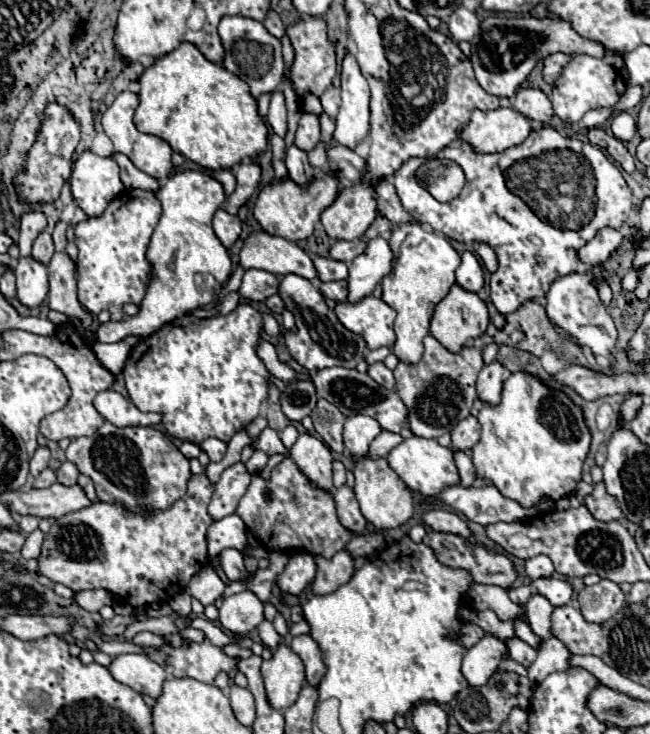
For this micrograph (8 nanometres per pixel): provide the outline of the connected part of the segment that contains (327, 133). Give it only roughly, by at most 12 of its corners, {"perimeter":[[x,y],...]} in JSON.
{"perimeter":[[324,112],[320,114],[322,140],[330,142],[334,122]]}

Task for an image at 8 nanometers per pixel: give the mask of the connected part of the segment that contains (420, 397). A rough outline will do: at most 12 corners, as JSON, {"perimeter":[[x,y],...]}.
{"perimeter":[[430,334],[418,364],[398,362],[412,432],[440,438],[472,410],[480,348]]}

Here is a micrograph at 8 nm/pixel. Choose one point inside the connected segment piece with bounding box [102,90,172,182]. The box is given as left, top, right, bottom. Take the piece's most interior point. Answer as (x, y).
(151, 154)

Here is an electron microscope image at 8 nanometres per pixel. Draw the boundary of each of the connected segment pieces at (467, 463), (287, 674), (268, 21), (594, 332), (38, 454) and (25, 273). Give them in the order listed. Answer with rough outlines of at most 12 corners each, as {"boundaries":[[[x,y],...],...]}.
{"boundaries":[[[456,450],[462,486],[470,486],[476,478],[470,450]],[[286,644],[262,662],[266,694],[276,710],[294,704],[304,664]],[[274,10],[266,14],[264,26],[272,36],[284,36],[284,24]],[[590,268],[554,280],[546,312],[580,346],[612,354],[618,332]],[[38,446],[30,460],[30,474],[48,468],[50,450]],[[34,256],[12,266],[18,298],[40,306],[48,294],[48,268]]]}

